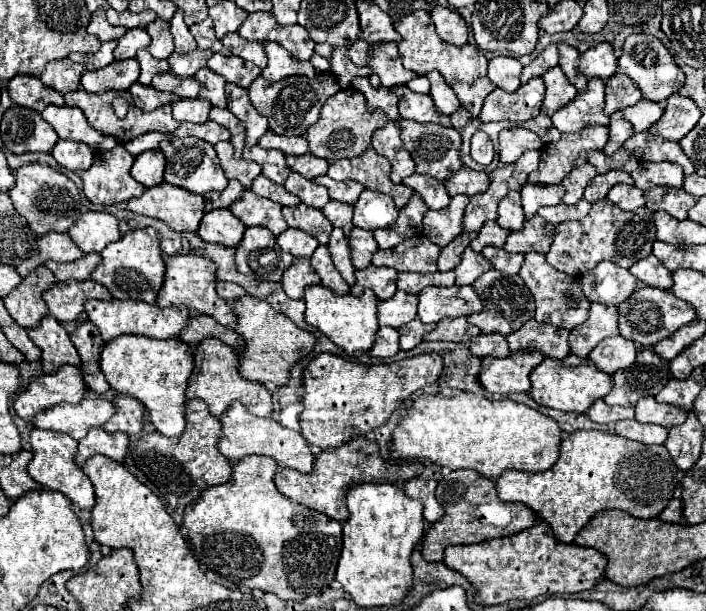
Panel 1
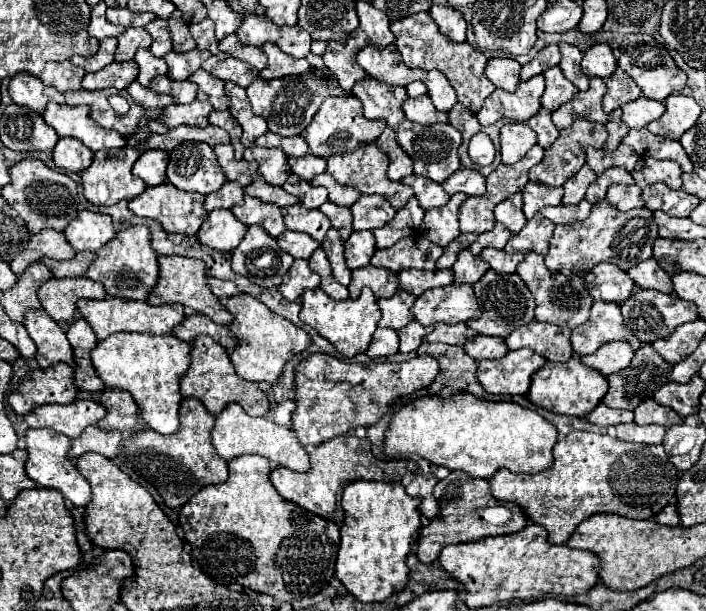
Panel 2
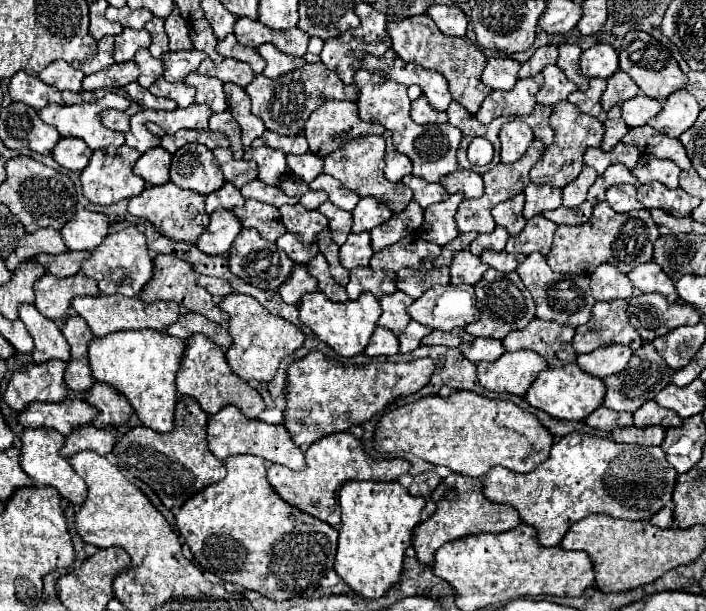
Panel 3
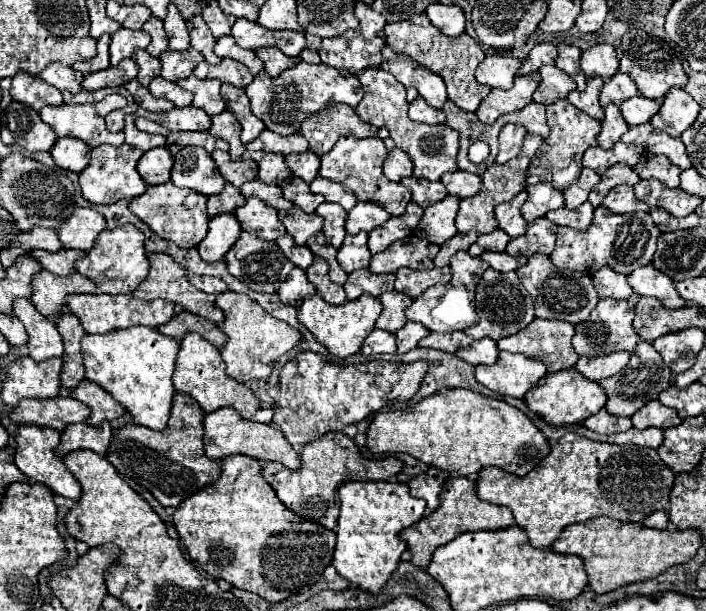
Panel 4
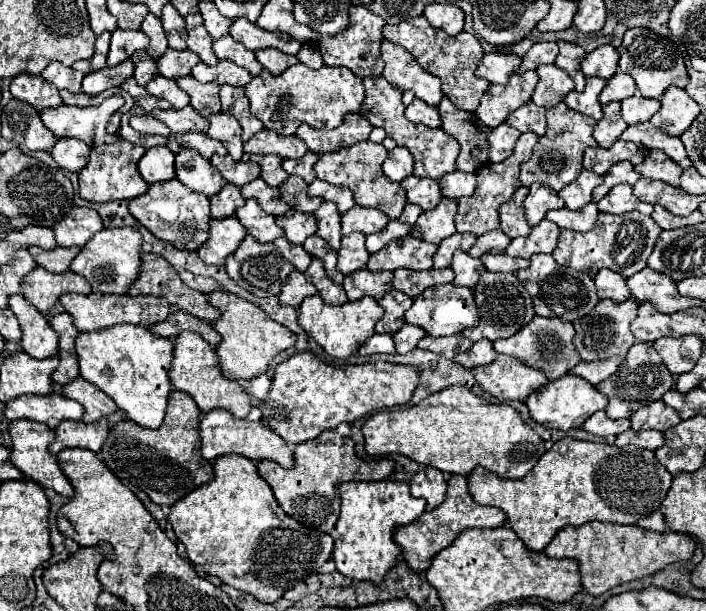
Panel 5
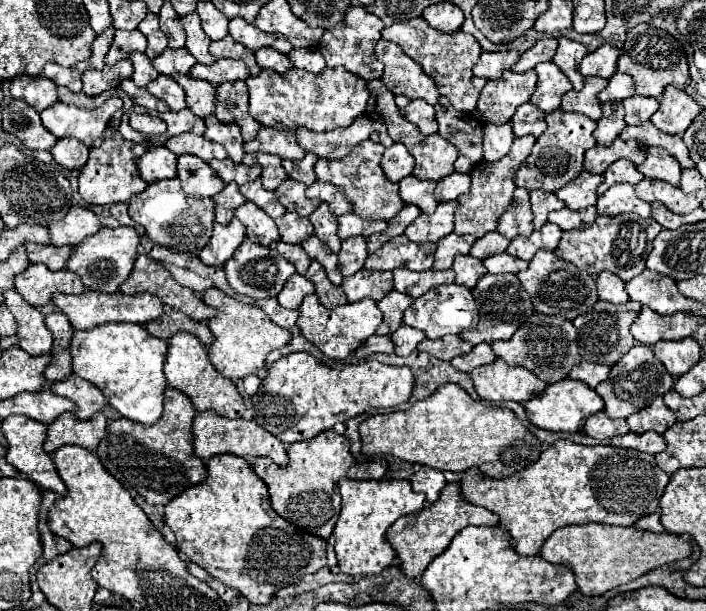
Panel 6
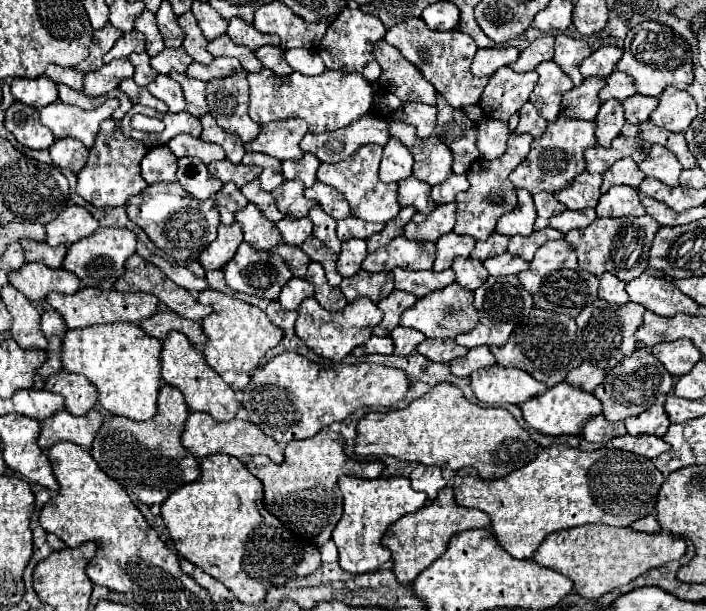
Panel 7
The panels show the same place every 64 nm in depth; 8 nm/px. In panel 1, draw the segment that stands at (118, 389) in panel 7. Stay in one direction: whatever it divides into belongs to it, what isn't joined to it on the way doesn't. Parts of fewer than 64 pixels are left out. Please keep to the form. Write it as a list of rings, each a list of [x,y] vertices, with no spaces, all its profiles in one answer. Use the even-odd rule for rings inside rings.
[[[138,334],[118,336],[102,346],[98,364],[112,390],[130,394],[144,404],[146,416],[156,432],[164,436],[180,436],[184,432],[184,390],[194,370],[192,350],[186,342],[178,338],[156,340]]]

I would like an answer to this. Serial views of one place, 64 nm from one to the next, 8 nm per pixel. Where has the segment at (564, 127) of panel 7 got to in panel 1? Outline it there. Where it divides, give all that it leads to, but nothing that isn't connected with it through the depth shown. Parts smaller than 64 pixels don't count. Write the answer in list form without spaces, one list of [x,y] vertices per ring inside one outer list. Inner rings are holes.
[[[584,126],[580,132],[562,134],[554,144],[542,146],[540,166],[530,172],[528,182],[532,184],[560,184],[566,174],[586,164],[590,150],[602,150],[608,140],[606,126]]]

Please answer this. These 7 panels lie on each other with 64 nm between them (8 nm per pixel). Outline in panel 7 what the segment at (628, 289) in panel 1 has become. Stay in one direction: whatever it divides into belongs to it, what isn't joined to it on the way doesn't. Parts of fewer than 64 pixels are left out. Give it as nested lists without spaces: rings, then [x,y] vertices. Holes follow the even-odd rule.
[[[606,272],[600,276],[600,288],[598,288],[598,296],[606,302],[612,304],[626,304],[628,302],[628,294],[624,290],[624,282],[618,280],[614,274]]]

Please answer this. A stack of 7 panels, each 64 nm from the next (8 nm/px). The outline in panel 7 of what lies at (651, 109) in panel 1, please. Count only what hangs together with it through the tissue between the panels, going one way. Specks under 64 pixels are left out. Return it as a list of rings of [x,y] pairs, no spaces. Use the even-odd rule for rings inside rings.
[[[634,94],[634,96],[626,98],[622,104],[624,104],[626,122],[638,124],[638,122],[646,122],[650,118],[650,114],[654,112],[654,108],[658,106],[658,98]]]

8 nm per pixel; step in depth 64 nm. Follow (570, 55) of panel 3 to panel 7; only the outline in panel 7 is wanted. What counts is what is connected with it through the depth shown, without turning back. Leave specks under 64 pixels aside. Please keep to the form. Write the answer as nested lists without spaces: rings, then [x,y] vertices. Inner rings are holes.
[[[564,34],[556,36],[556,52],[554,52],[554,62],[572,78],[574,86],[582,84],[584,76],[580,74],[580,64],[584,58],[592,54],[590,46],[584,42],[584,38],[570,38]]]

